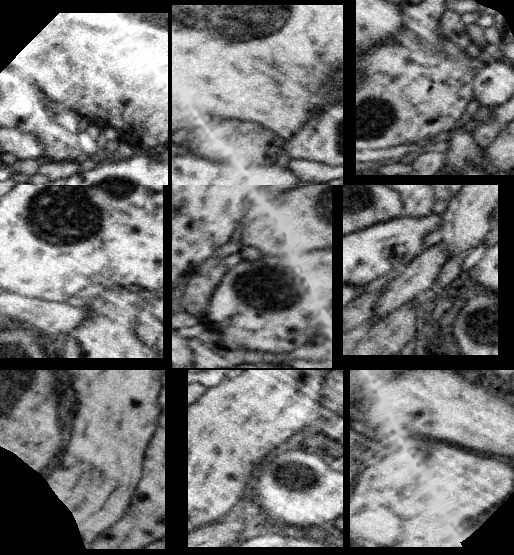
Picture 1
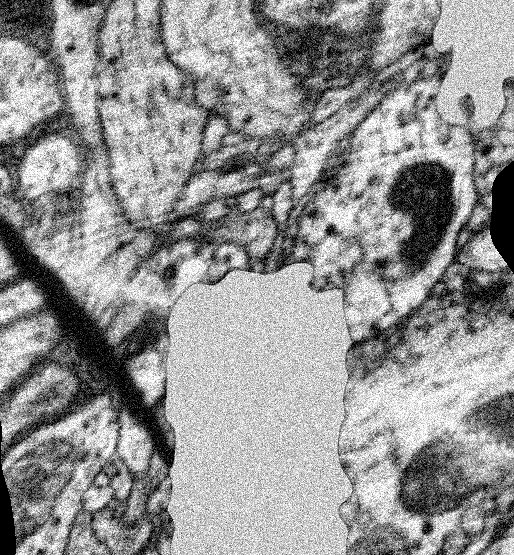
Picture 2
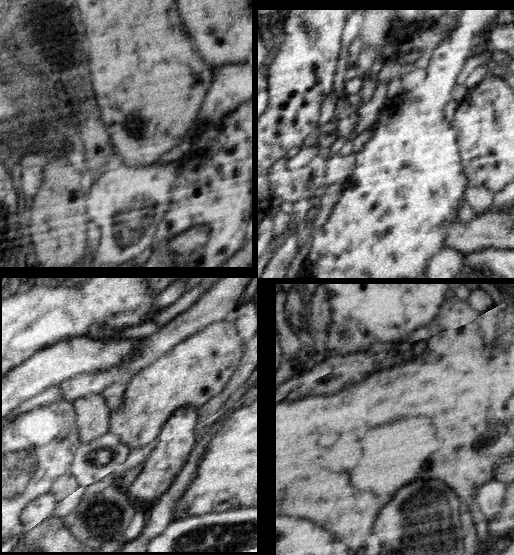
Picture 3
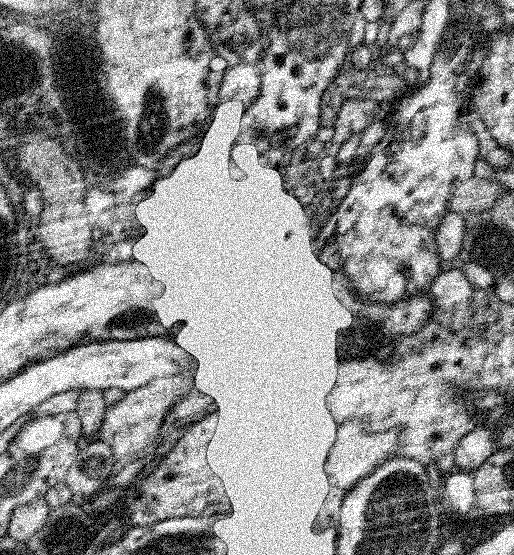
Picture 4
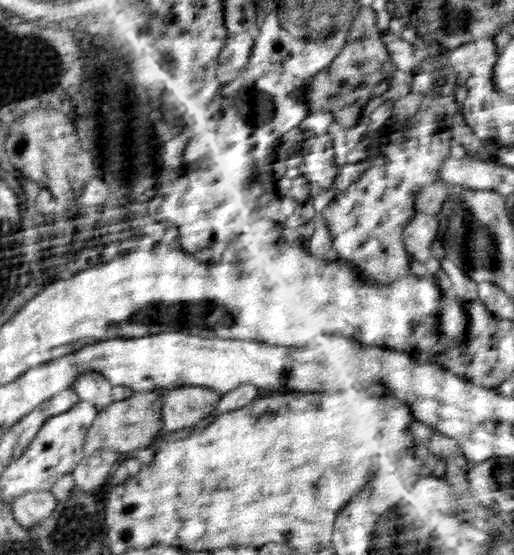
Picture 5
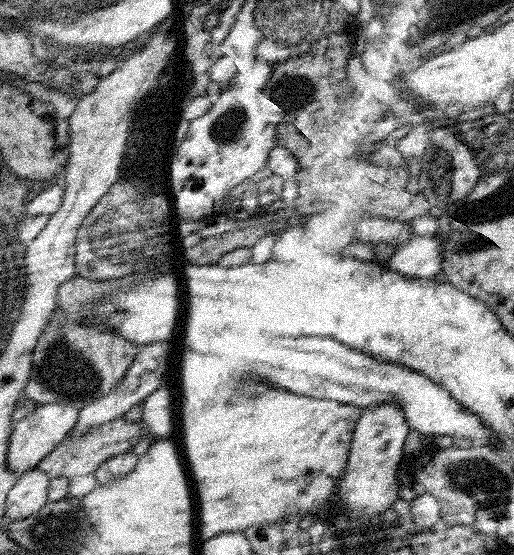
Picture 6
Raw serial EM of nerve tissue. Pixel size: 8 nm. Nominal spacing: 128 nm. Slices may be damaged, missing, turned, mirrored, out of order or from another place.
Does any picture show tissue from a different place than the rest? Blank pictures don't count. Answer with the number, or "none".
none

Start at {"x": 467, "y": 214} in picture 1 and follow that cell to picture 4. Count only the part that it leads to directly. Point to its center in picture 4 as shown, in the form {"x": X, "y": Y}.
{"x": 92, "y": 409}

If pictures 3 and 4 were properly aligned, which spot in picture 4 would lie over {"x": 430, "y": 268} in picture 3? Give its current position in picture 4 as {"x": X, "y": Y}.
{"x": 453, "y": 237}

